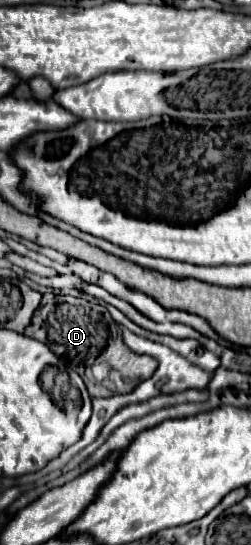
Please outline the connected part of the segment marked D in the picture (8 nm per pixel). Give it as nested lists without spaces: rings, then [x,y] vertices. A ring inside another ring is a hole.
[[[45,293],[39,309],[33,313],[31,325],[23,331],[23,335],[43,341],[59,359],[67,361],[67,365],[71,365],[83,377],[83,383],[93,399],[127,393],[137,383],[151,377],[157,369],[157,361],[153,357],[135,355],[123,345],[121,329],[103,305],[89,303],[85,299]],[[121,365],[125,367],[121,369]],[[127,365],[141,365],[139,375],[127,369]]]

